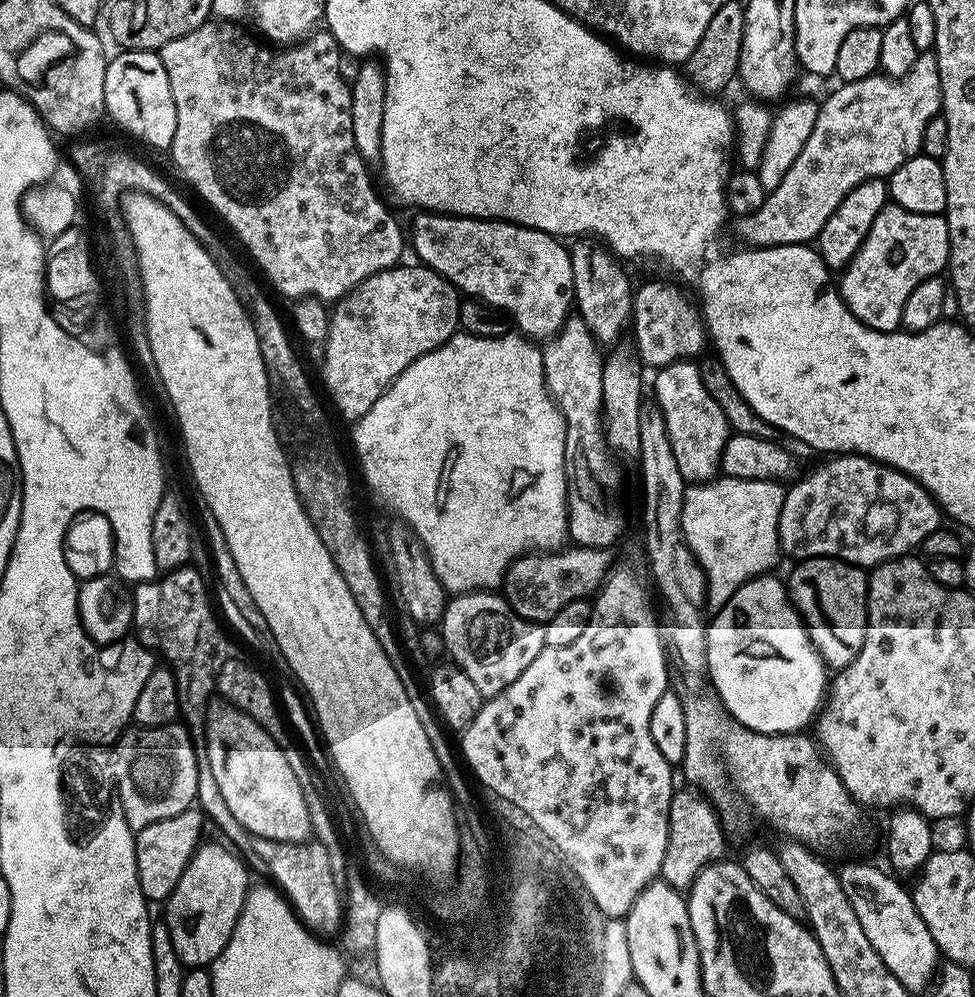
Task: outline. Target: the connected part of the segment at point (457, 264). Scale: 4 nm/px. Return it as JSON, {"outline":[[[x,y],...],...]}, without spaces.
{"outline":[[[420,210],[415,213],[410,228],[410,248],[416,251],[421,265],[432,268],[456,287],[456,291],[473,300],[498,308],[510,317],[523,335],[536,342],[544,342],[556,335],[570,318],[574,308],[572,287],[574,270],[572,253],[563,248],[557,237],[537,228],[522,228],[506,220],[482,220],[475,216],[449,216],[442,212]]]}

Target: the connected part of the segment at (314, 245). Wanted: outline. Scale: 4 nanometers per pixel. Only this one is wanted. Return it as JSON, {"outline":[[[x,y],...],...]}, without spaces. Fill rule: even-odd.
{"outline":[[[209,22],[198,26],[198,30],[190,30],[190,34],[182,34],[182,38],[174,38],[174,42],[166,42],[166,46],[158,49],[166,78],[170,78],[170,94],[174,98],[176,111],[174,142],[170,155],[177,170],[192,183],[193,190],[236,231],[237,238],[248,247],[257,266],[268,275],[269,282],[282,295],[292,296],[291,298],[313,296],[323,302],[339,302],[366,278],[387,268],[397,267],[401,263],[400,255],[404,248],[406,252],[405,229],[404,232],[400,229],[399,222],[380,201],[380,196],[368,177],[369,165],[364,163],[362,154],[358,154],[358,146],[354,146],[354,130],[350,123],[352,90],[342,74],[338,74],[338,62],[342,55],[340,43],[326,30],[317,30],[299,42],[273,46],[271,43],[261,42],[255,35],[252,37],[250,33],[243,32],[240,26],[236,22]]]}

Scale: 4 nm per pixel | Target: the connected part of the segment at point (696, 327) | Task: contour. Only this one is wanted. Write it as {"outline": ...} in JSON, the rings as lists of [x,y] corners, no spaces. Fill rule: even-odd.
{"outline":[[[656,280],[653,284],[642,285],[641,288],[639,285],[632,298],[630,328],[631,331],[636,331],[634,343],[641,365],[648,367],[649,364],[652,370],[659,370],[679,360],[699,357],[704,344],[706,348],[709,343],[704,317],[701,316],[693,297],[683,287],[673,284],[663,284],[662,281]]]}

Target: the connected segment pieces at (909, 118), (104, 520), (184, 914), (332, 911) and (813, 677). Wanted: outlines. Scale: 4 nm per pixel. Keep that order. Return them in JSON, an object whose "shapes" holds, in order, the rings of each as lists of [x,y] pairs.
{"shapes":[[[[922,54],[914,62],[914,66],[910,66],[910,70],[904,76],[885,76],[877,74],[870,78],[858,78],[858,82],[850,82],[849,84],[841,83],[840,88],[836,88],[829,94],[825,100],[819,105],[817,110],[817,121],[814,122],[814,130],[810,133],[810,138],[806,139],[806,144],[802,147],[802,152],[798,154],[798,158],[794,159],[794,164],[790,166],[789,170],[782,177],[782,182],[769,191],[764,197],[762,206],[758,206],[756,212],[750,212],[746,216],[741,216],[735,222],[736,232],[741,236],[745,245],[754,248],[769,248],[770,246],[778,246],[779,244],[808,244],[815,241],[820,235],[822,226],[826,226],[826,222],[830,219],[836,210],[842,198],[850,192],[854,186],[858,186],[867,180],[878,180],[891,176],[894,170],[898,170],[898,166],[902,166],[912,156],[920,152],[920,143],[922,142],[922,134],[926,130],[926,122],[930,122],[930,118],[941,115],[942,109],[940,103],[942,102],[942,86],[938,78],[938,62],[935,55]]],[[[78,506],[76,512],[66,514],[60,536],[60,560],[68,568],[72,581],[72,599],[78,603],[82,592],[92,582],[110,582],[115,585],[122,581],[120,573],[120,536],[112,525],[109,512],[99,512],[95,506]]],[[[201,843],[190,858],[186,870],[182,870],[182,878],[178,878],[178,886],[163,901],[162,919],[170,930],[170,942],[174,942],[174,950],[181,964],[185,966],[208,966],[222,954],[226,942],[230,942],[230,934],[240,917],[240,911],[250,891],[248,872],[244,864],[228,848],[220,844]]],[[[248,836],[248,848],[264,863],[266,871],[272,875],[271,883],[282,893],[292,906],[292,911],[300,917],[301,924],[309,932],[321,937],[332,938],[341,931],[344,919],[345,901],[342,891],[334,884],[331,873],[330,857],[319,842],[287,844],[274,842],[261,836]]],[[[765,574],[756,576],[752,580],[747,580],[741,588],[730,598],[730,602],[726,602],[726,606],[722,606],[715,613],[716,616],[711,617],[710,623],[707,625],[708,633],[706,634],[706,662],[708,670],[707,679],[712,679],[710,684],[711,691],[719,696],[720,701],[724,704],[724,709],[731,714],[734,720],[737,720],[742,726],[746,726],[755,732],[762,734],[770,734],[778,736],[781,734],[800,734],[805,731],[804,728],[815,721],[825,699],[826,693],[830,687],[830,672],[824,663],[824,659],[820,657],[820,652],[812,644],[812,639],[808,636],[808,629],[804,626],[804,621],[800,618],[800,613],[792,604],[791,598],[788,596],[788,589],[785,581],[776,577],[776,574]]]]}

